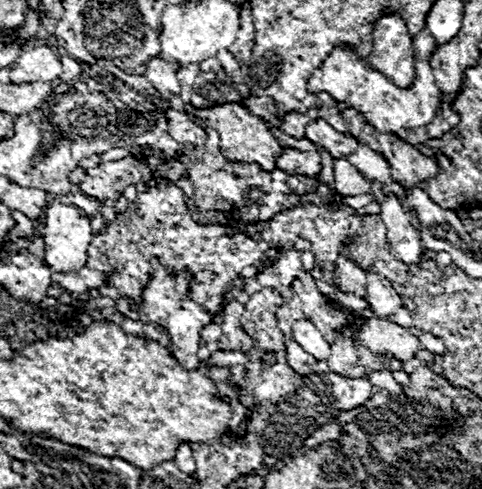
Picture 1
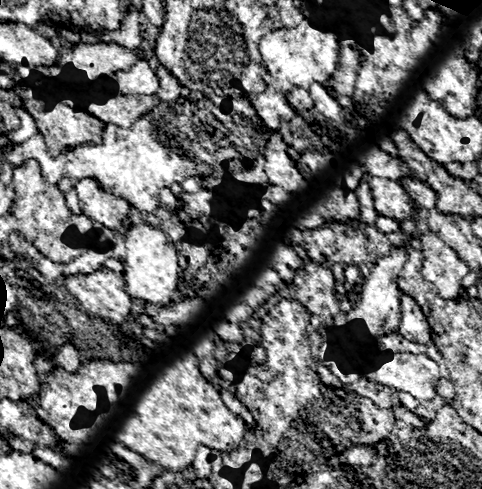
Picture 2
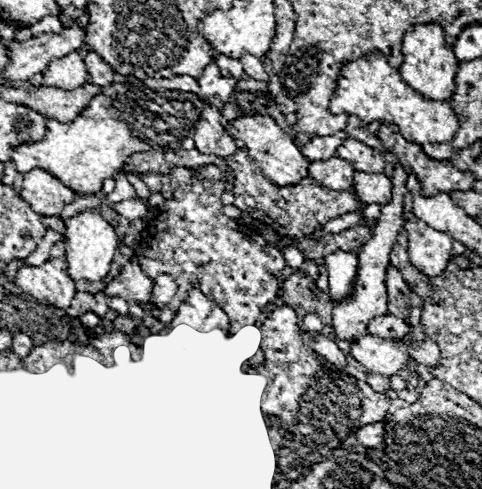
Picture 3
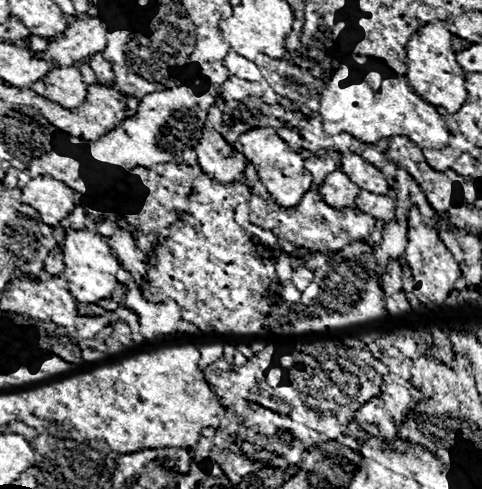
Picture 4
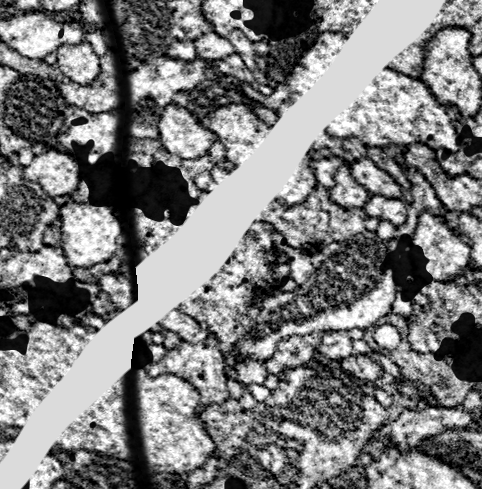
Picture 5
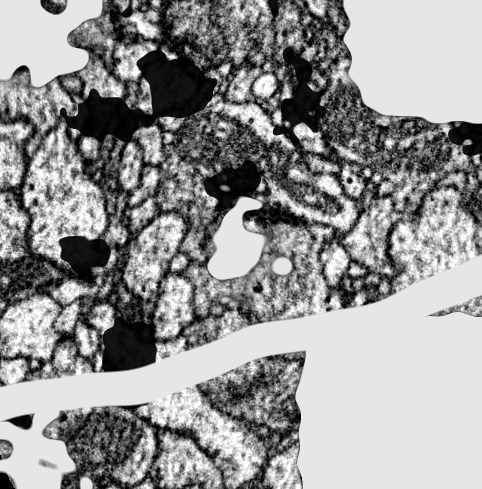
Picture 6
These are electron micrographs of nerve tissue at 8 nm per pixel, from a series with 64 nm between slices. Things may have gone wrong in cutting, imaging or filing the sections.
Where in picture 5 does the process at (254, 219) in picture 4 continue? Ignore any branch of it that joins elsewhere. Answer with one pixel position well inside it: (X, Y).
(314, 224)

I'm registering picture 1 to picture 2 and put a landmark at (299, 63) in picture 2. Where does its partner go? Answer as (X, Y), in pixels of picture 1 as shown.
(207, 32)

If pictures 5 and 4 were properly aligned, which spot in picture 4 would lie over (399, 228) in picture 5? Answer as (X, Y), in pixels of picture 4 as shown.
(391, 231)

